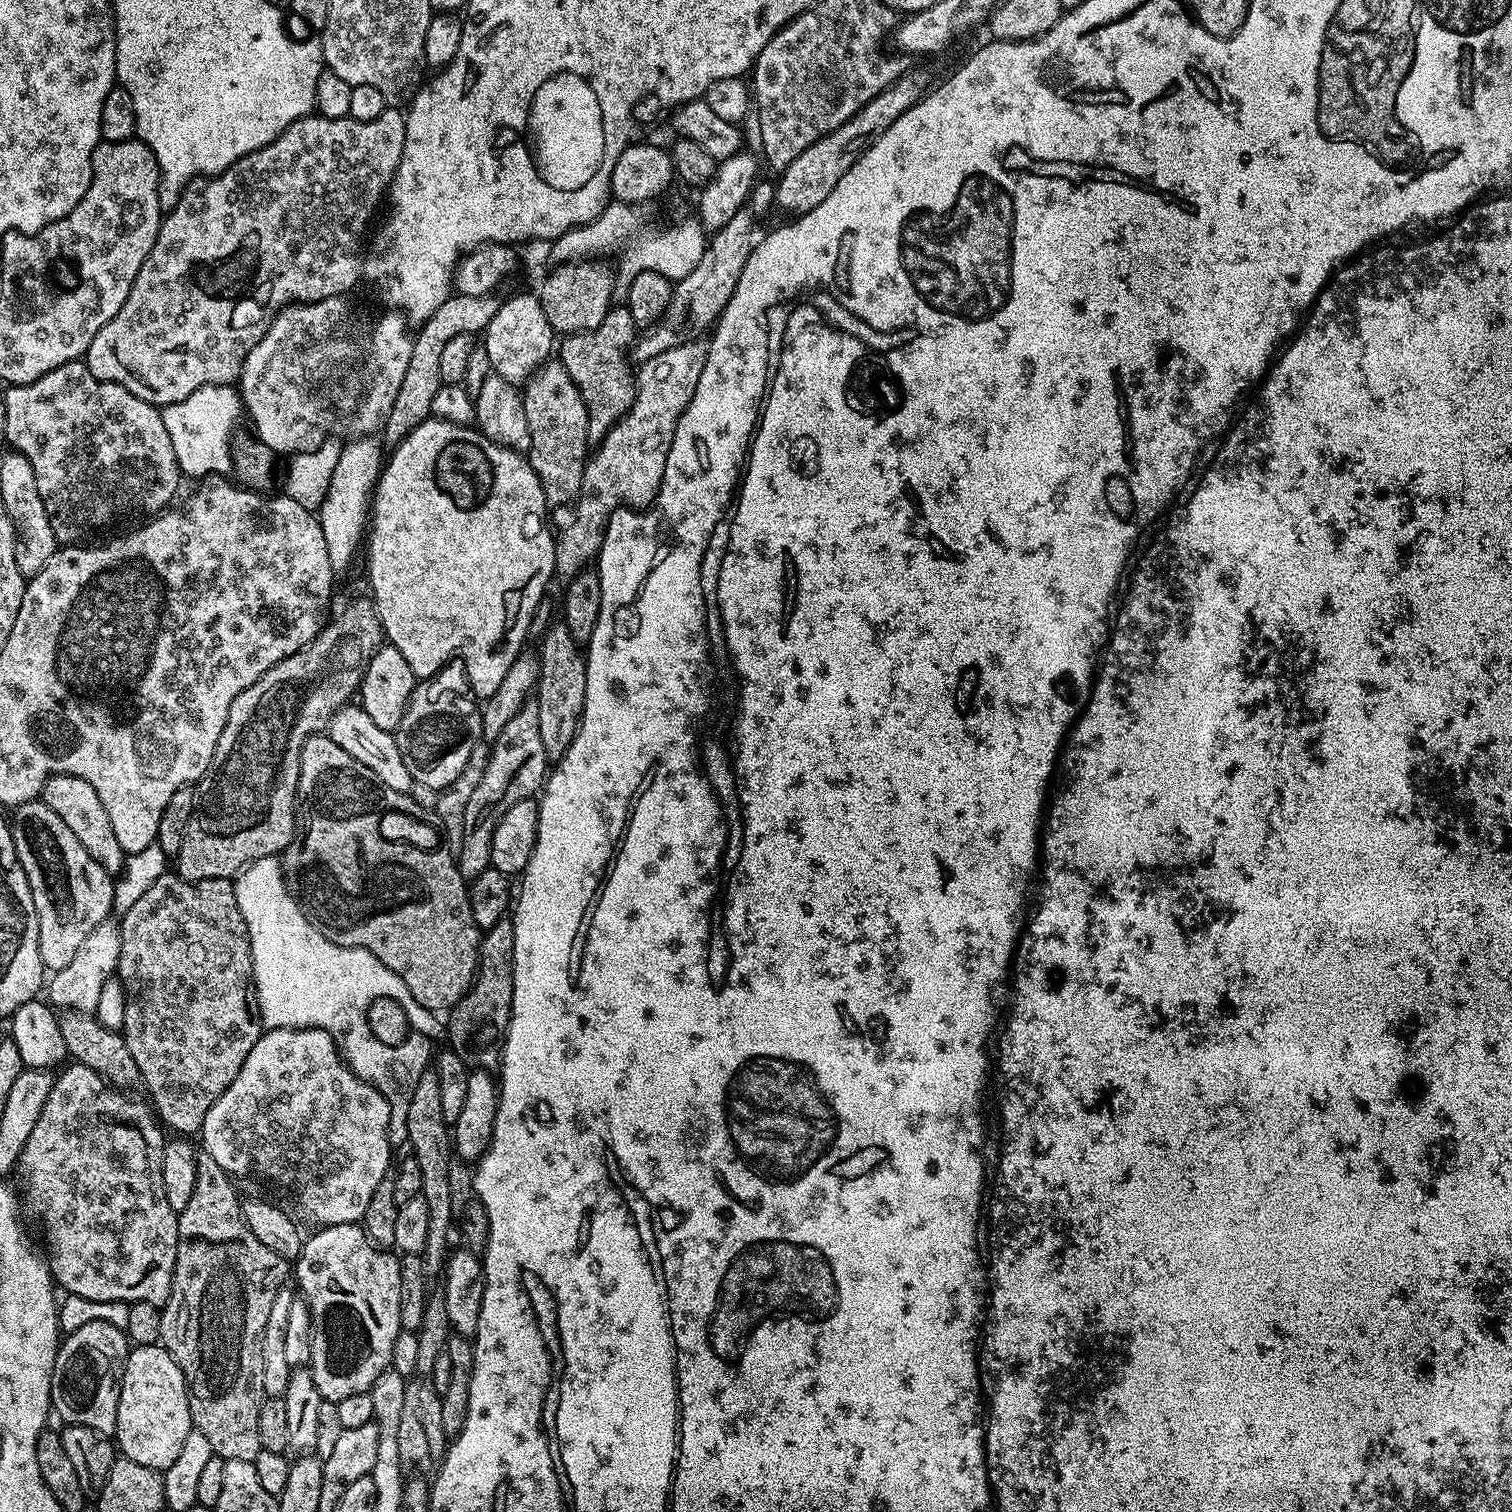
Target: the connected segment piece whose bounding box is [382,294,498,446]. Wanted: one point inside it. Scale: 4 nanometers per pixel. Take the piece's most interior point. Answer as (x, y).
(460, 314)

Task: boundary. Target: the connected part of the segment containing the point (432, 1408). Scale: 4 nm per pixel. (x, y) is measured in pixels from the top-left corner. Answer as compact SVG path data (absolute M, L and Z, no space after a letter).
M424 1364L424 1376L411 1379L406 1386L406 1402L402 1406L402 1422L398 1422L398 1458L405 1481L431 1481L440 1471L446 1451L446 1437L442 1426L441 1393L432 1385L432 1373Z

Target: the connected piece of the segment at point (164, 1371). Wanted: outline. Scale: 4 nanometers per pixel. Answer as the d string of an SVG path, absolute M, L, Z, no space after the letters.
M136 1346L128 1353L126 1375L120 1382L120 1402L114 1433L118 1448L127 1459L164 1470L178 1459L186 1438L194 1427L193 1401L184 1371L168 1349Z

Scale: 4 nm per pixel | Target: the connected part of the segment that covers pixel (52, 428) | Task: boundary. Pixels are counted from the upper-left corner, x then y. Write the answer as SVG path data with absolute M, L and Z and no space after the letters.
M73 362L58 366L52 372L47 372L41 380L36 380L32 384L17 384L7 389L8 393L3 395L7 402L8 430L7 435L12 436L12 440L17 449L23 450L30 457L34 466L34 474L38 482L38 490L44 499L44 505L48 511L48 517L52 520L52 529L56 534L57 541L76 542L83 532L92 532L95 528L100 528L103 524L111 522L115 516L124 516L127 512L152 512L148 514L160 514L169 507L172 495L176 492L176 487L182 481L182 473L178 466L178 458L174 454L174 442L170 442L170 434L166 434L166 426L160 417L161 409L155 404L146 402L130 390L126 390L121 384L112 384L109 380L99 380L90 374L87 363Z

